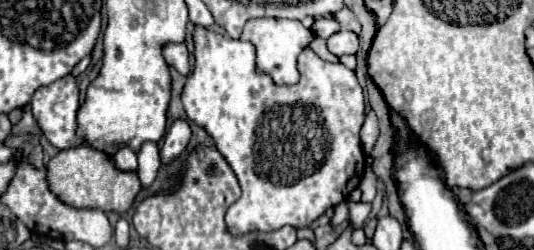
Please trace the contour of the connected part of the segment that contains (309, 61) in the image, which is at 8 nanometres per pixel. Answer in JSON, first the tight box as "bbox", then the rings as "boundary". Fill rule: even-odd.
{"bbox":[182,28,364,232],"boundary":[[[194,28],[194,58],[196,58],[196,66],[192,70],[192,74],[186,80],[184,92],[182,92],[182,104],[184,110],[188,114],[188,120],[198,124],[200,128],[204,128],[208,132],[208,136],[214,140],[216,148],[220,150],[220,154],[226,158],[226,162],[230,164],[230,168],[234,170],[240,186],[242,186],[242,196],[228,208],[226,212],[226,224],[228,228],[232,228],[232,232],[252,232],[252,230],[262,230],[262,232],[270,232],[270,230],[278,230],[282,226],[294,226],[294,228],[304,228],[308,224],[312,224],[314,220],[318,220],[328,208],[344,202],[350,192],[360,184],[362,174],[364,174],[364,150],[360,144],[360,128],[364,122],[364,94],[362,88],[354,76],[352,70],[348,70],[344,64],[332,64],[326,62],[322,58],[318,58],[310,48],[306,48],[302,52],[300,58],[300,66],[302,66],[302,80],[294,86],[276,86],[272,84],[272,79],[268,74],[260,74],[255,70],[255,48],[249,42],[242,40],[232,40],[226,36],[220,36],[216,32],[210,32],[206,28]],[[310,112],[316,112],[316,116],[320,116],[322,120],[322,132],[320,132],[320,124],[310,124]]]}

